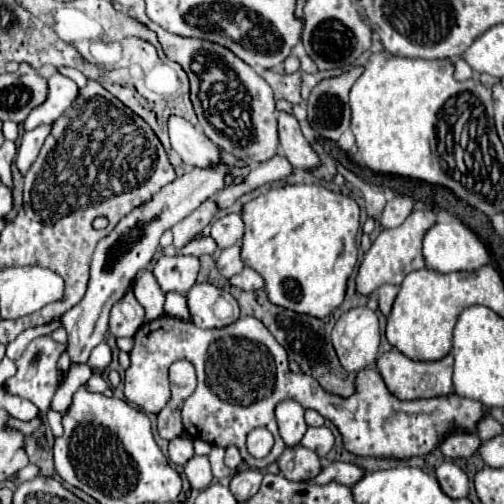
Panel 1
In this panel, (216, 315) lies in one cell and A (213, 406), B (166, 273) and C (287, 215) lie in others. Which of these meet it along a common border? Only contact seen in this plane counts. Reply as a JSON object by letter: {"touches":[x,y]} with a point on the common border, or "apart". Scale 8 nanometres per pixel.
{"A":{"touches":[215,327]},"B":{"touches":[191,288]},"C":"apart"}

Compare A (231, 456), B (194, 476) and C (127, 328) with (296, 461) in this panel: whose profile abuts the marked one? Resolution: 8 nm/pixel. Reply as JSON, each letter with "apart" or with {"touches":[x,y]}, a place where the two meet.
{"A":"apart","B":"apart","C":"apart"}

